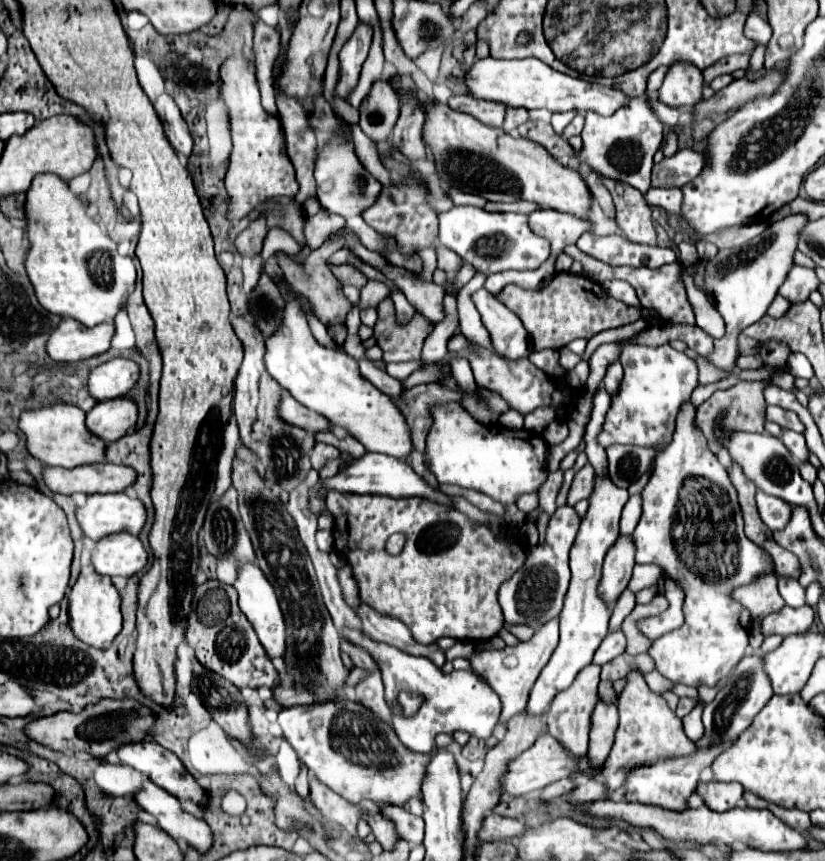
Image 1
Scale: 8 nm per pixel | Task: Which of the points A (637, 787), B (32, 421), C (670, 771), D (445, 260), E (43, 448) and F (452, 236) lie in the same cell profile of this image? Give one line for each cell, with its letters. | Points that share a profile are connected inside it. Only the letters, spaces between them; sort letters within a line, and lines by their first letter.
A C
B E
D
F

